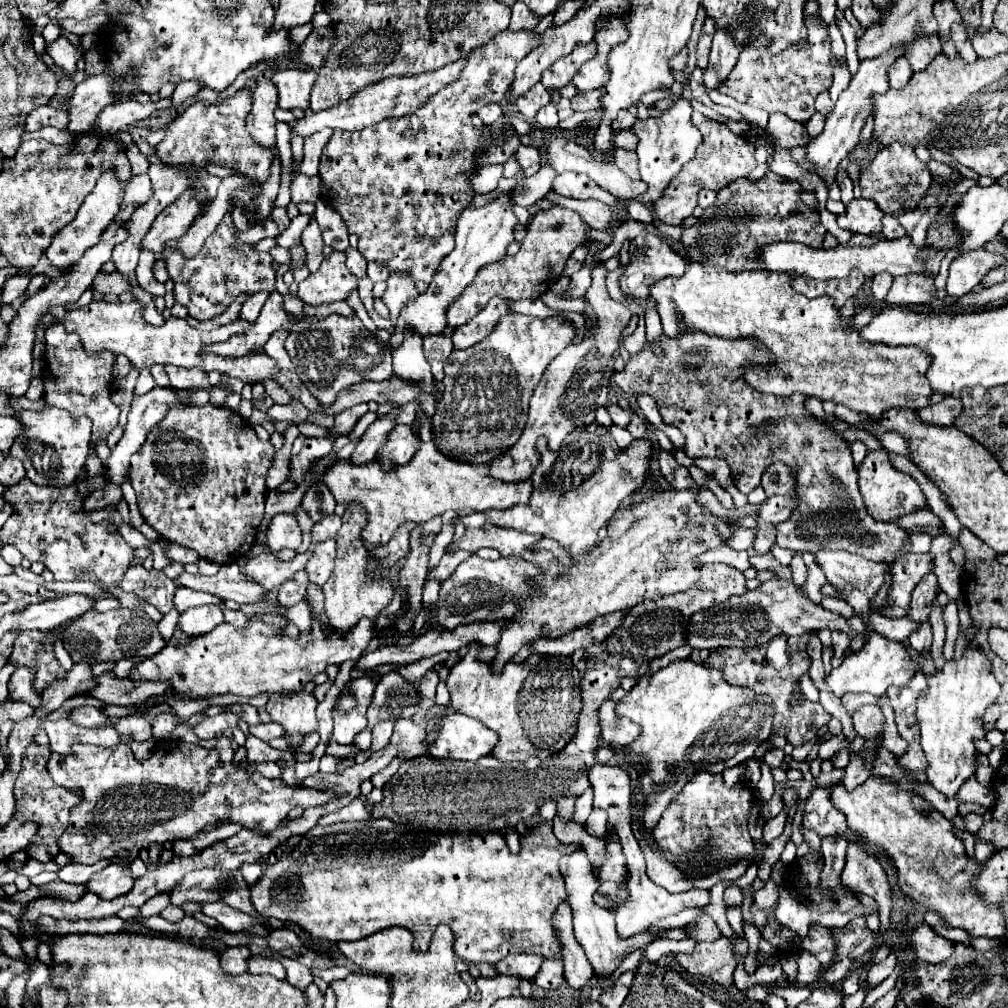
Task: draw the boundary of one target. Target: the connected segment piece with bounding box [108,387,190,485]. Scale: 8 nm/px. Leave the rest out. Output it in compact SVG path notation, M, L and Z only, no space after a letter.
M154 387L152 391L148 391L146 395L142 397L136 397L132 401L132 409L128 413L128 423L124 427L124 435L122 439L118 441L118 445L112 449L110 457L108 457L108 479L114 481L114 483L122 483L124 481L124 475L126 475L126 467L130 465L130 457L140 449L140 445L146 441L146 435L150 433L150 429L160 423L166 415L168 415L168 409L174 407L174 405L188 405L190 401L184 401L178 397L178 391L174 387Z

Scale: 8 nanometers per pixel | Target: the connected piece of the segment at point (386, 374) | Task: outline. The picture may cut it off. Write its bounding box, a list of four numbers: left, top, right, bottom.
[286,315,392,407]

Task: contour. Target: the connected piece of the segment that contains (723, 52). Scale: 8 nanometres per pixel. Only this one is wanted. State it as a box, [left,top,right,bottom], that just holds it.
[704,31,744,89]

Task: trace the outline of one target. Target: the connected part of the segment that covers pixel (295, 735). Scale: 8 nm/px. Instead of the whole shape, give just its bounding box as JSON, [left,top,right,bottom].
[266,691,316,745]

